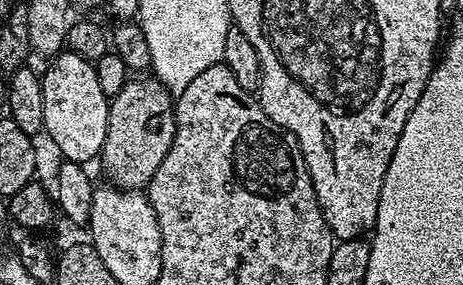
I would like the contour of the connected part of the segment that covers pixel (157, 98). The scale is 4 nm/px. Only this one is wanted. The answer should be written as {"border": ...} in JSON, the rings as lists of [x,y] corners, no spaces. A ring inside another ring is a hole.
{"border":[[[154,77],[130,78],[121,91],[112,96],[107,108],[105,145],[100,164],[124,190],[142,190],[151,183],[176,133],[172,94]]]}

